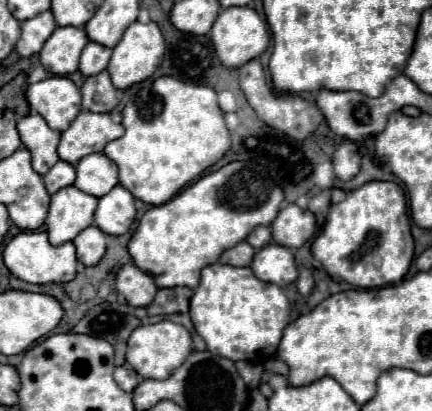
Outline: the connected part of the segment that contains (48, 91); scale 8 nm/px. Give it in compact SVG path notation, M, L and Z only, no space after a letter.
M51 76L29 84L27 102L41 114L49 128L63 132L81 112L81 92L67 76Z

